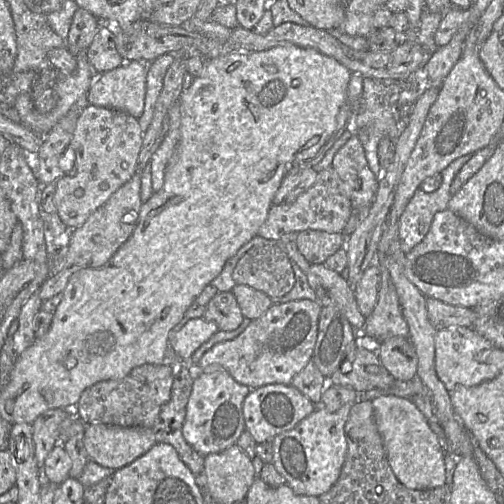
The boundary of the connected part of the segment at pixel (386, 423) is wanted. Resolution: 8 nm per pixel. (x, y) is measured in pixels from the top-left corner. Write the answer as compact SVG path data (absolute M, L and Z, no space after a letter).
M392 395L380 396L371 402L388 463L398 481L414 490L433 489L445 485L443 444L415 404L407 398Z

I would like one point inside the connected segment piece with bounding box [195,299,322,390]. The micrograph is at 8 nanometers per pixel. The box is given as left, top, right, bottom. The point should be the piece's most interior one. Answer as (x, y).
(272, 349)

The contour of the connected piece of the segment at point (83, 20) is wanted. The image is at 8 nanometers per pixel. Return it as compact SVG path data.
M79 7L73 15L66 42L69 52L71 54L86 52L93 36L102 24L104 23L86 9Z

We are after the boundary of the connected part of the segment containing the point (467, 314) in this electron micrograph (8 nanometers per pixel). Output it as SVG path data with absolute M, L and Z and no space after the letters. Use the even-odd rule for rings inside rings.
M427 297L427 312L436 330L449 327L472 328L476 314L473 308L450 305L435 298Z

